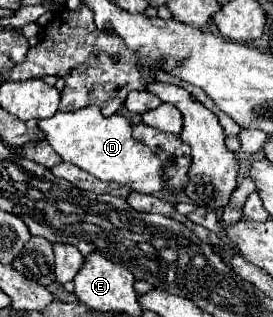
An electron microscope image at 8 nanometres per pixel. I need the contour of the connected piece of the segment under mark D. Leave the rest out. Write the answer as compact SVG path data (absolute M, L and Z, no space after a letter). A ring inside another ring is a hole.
M96 107L56 111L50 119L38 121L38 129L64 161L74 163L100 181L116 181L136 193L156 193L164 187L160 159L148 149L148 145L132 137L132 123L124 115L114 113L112 117L104 117Z

